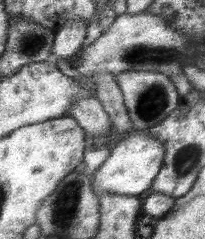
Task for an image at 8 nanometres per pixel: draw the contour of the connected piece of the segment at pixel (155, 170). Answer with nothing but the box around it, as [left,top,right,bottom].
[92,131,169,196]

